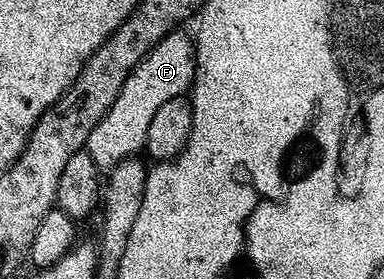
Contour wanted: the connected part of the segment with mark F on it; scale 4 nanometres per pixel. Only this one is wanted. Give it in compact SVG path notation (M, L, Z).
M182 29L172 30L139 62L126 78L113 107L93 128L84 146L100 171L108 171L123 159L138 155L145 147L150 121L166 101L182 97L195 79L195 46Z

